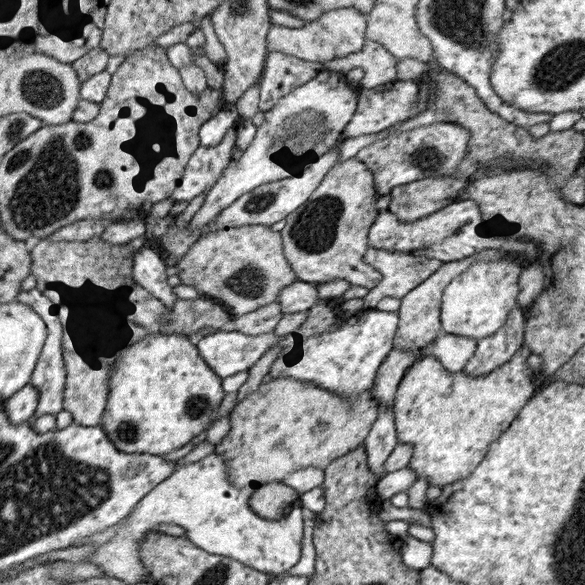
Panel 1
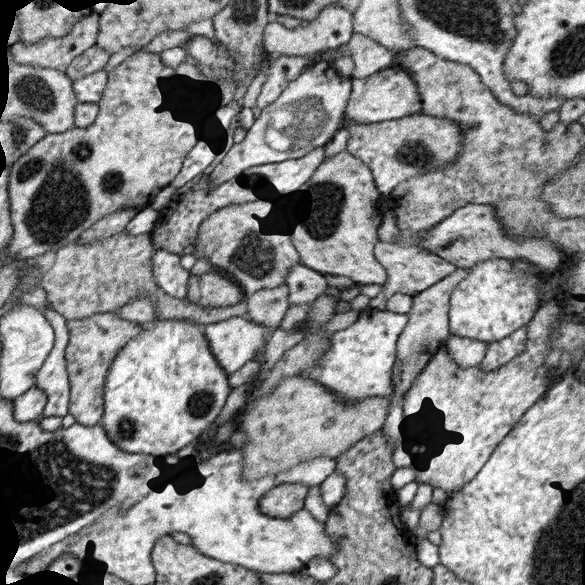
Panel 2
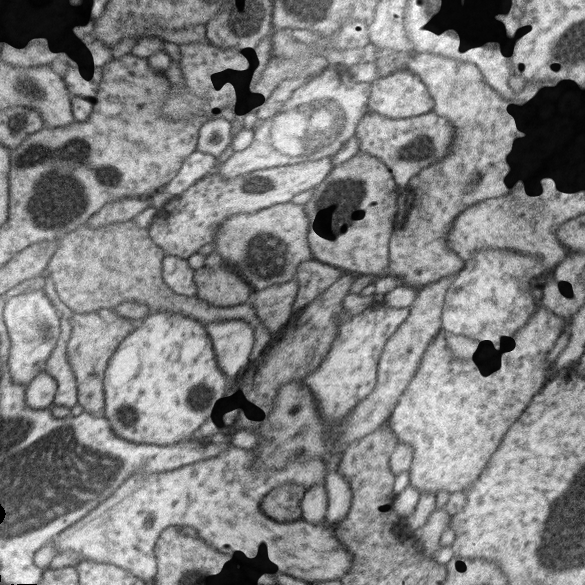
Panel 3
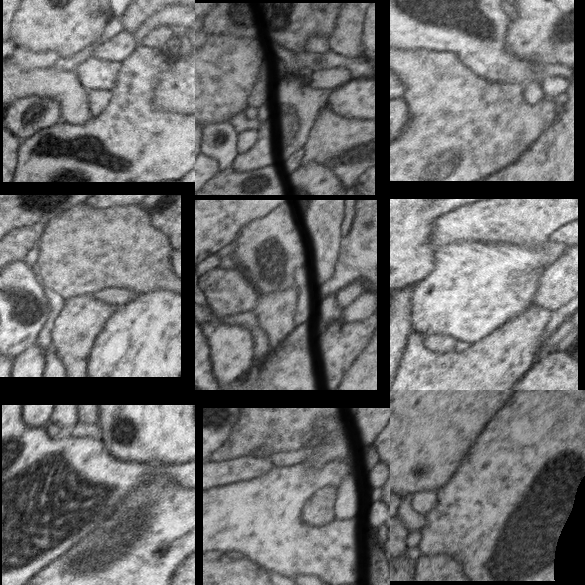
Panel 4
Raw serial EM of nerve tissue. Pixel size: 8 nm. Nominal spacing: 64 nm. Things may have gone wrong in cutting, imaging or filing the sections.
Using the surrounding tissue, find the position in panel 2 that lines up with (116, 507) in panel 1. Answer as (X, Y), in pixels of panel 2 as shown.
(120, 505)

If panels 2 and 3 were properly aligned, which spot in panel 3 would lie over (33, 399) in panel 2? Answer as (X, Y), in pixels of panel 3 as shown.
(39, 389)

